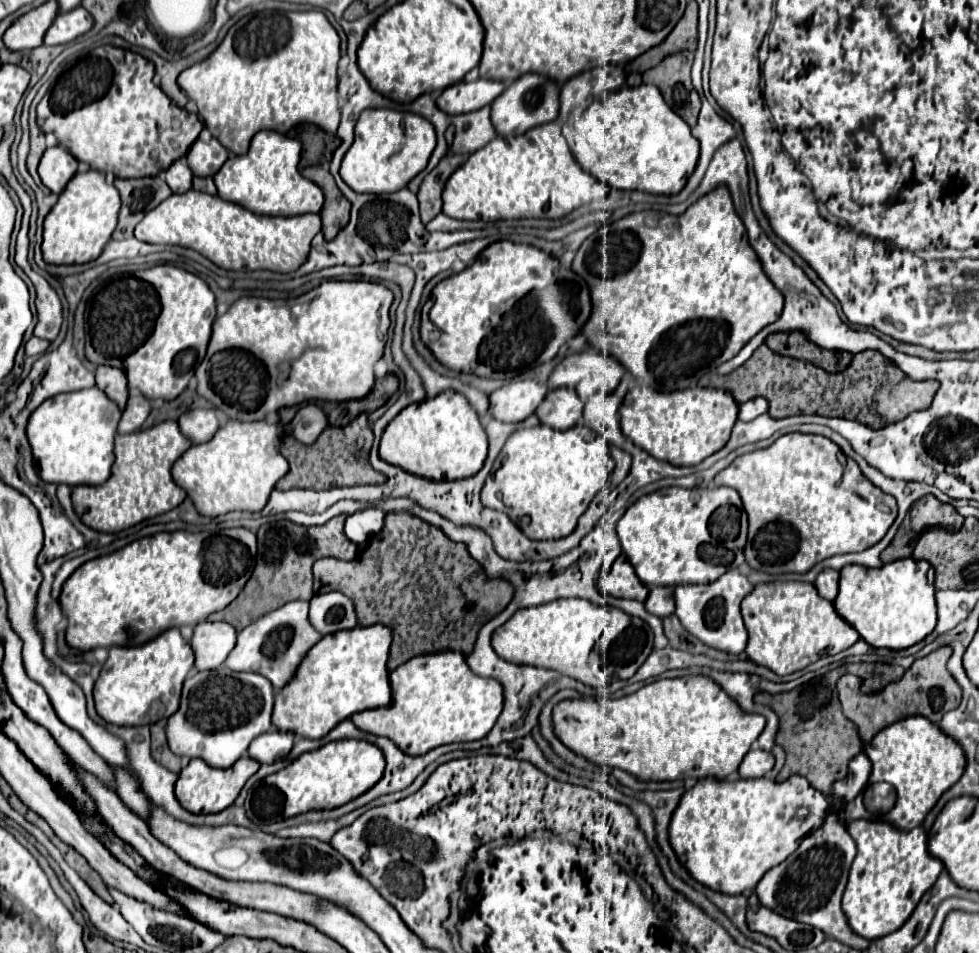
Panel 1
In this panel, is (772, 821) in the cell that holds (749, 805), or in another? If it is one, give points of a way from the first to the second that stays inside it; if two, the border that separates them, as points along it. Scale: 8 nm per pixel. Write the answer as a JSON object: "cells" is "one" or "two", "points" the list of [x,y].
{"cells":"one","points":[[752,815],[760,825]]}

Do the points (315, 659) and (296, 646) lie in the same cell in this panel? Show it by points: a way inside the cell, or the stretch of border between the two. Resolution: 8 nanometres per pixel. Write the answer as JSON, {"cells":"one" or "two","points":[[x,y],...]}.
{"cells":"two","points":[[296,670],[302,658],[306,656],[306,652],[310,651],[310,648],[313,648],[318,640],[321,640]]}

